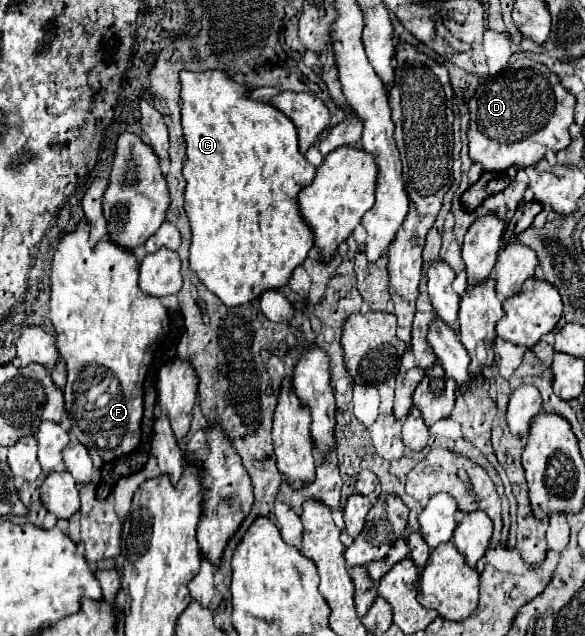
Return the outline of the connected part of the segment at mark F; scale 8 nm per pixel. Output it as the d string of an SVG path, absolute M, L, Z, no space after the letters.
M87 221L59 241L51 261L51 321L69 371L65 411L73 421L73 435L105 463L141 443L145 365L151 365L159 342L170 332L168 310L159 299L143 295L137 267L135 255L121 255L105 241L91 249Z

